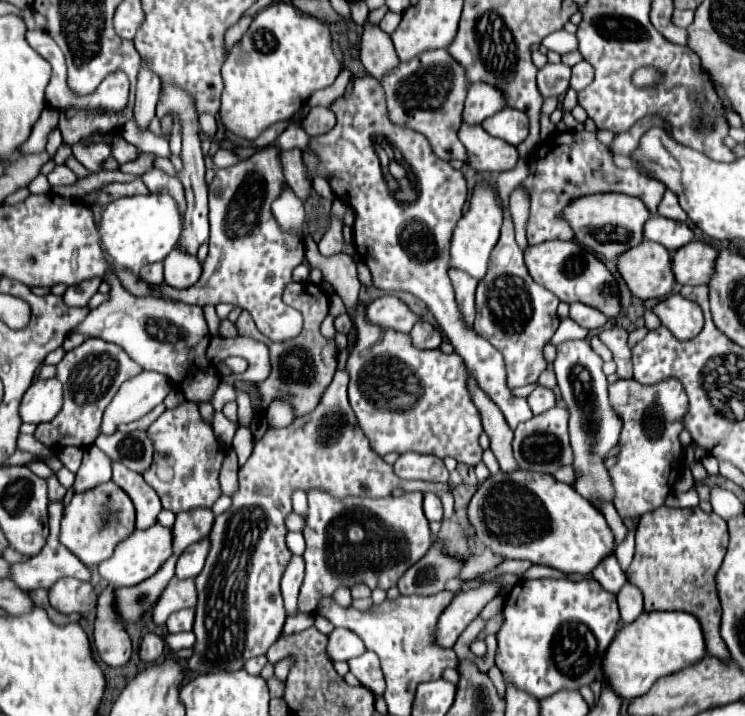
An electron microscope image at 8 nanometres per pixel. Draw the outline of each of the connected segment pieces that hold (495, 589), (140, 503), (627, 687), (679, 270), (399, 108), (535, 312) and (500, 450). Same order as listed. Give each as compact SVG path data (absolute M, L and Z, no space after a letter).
M483 582L479 588L459 592L451 602L451 606L439 618L437 632L435 632L437 644L453 648L461 632L469 626L469 622L477 618L483 606L491 602L499 592L501 592L501 586L497 582Z
M113 462L113 482L121 486L129 498L133 500L137 510L137 530L145 530L157 522L157 514L161 512L161 502L157 498L157 492L143 480L139 472L129 470L121 462Z
M643 612L635 622L625 624L605 650L603 658L603 680L609 682L609 688L619 694L619 698L633 700L641 694L645 694L653 682L661 676L673 674L677 670L683 670L685 666L691 666L699 662L705 656L705 644L703 644L703 632L695 616L687 612Z
M693 240L681 250L673 252L673 276L677 284L699 286L707 284L713 276L713 266L717 258L717 250L705 242Z
M447 50L425 52L411 62L401 62L397 70L391 70L381 80L381 86L387 94L387 108L393 122L425 134L433 154L447 154L465 162L465 148L457 138L457 126L463 122L461 112L469 82L465 68Z
M503 212L503 226L501 238L493 248L489 258L489 268L483 280L477 286L477 316L475 316L475 330L487 338L505 358L507 364L507 386L519 388L533 384L539 374L547 368L543 358L543 346L549 344L551 336L559 326L557 318L559 298L549 292L547 288L533 282L527 272L523 252L515 242L513 236L513 222L509 212Z
M469 376L469 390L473 394L473 402L481 410L483 428L491 440L491 450L501 466L503 472L513 472L517 468L517 462L513 458L511 442L513 442L513 430L507 426L501 410L483 394L483 390L477 388L477 382Z

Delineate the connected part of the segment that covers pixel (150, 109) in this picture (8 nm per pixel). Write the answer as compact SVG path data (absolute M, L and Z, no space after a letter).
M143 62L137 80L137 94L133 108L133 120L137 122L139 130L149 130L149 122L155 116L157 100L159 100L159 78L155 74L149 74L149 66L147 62Z

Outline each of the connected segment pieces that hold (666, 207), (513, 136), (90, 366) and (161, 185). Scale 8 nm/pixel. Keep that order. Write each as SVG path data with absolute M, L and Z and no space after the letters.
M665 192L661 204L659 204L659 214L665 216L665 218L671 218L671 220L679 220L679 222L685 222L687 220L687 214L683 212L683 208L677 204L677 198L673 192Z
M503 108L495 116L485 118L485 122L481 122L481 126L495 138L511 142L513 146L521 144L529 134L529 120L527 120L525 112L515 110L515 108Z
M87 338L79 348L69 350L65 358L57 364L57 378L61 380L65 390L65 404L51 422L43 422L37 426L35 438L41 444L49 446L53 452L63 450L65 446L77 446L77 448L91 446L99 436L97 430L105 406L111 402L113 394L117 394L119 386L137 372L141 372L141 366L137 366L117 344L105 342L101 338Z
M153 166L151 170L147 170L147 172L141 176L141 180L143 180L143 182L147 184L147 188L149 188L151 192L155 192L155 194L171 194L171 196L179 202L181 214L185 212L185 198L183 198L181 182L177 182L177 178L165 174L163 170L159 170L159 168Z

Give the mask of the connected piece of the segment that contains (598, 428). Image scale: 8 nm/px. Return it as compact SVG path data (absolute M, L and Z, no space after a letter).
M569 340L557 346L557 358L555 358L555 374L557 384L561 390L561 398L567 404L569 410L569 440L573 448L573 468L579 472L575 490L587 498L595 508L601 508L605 502L613 502L615 490L609 476L609 470L605 468L605 456L619 444L621 434L621 418L609 404L607 396L607 380L601 370L603 360L591 350L587 340Z

